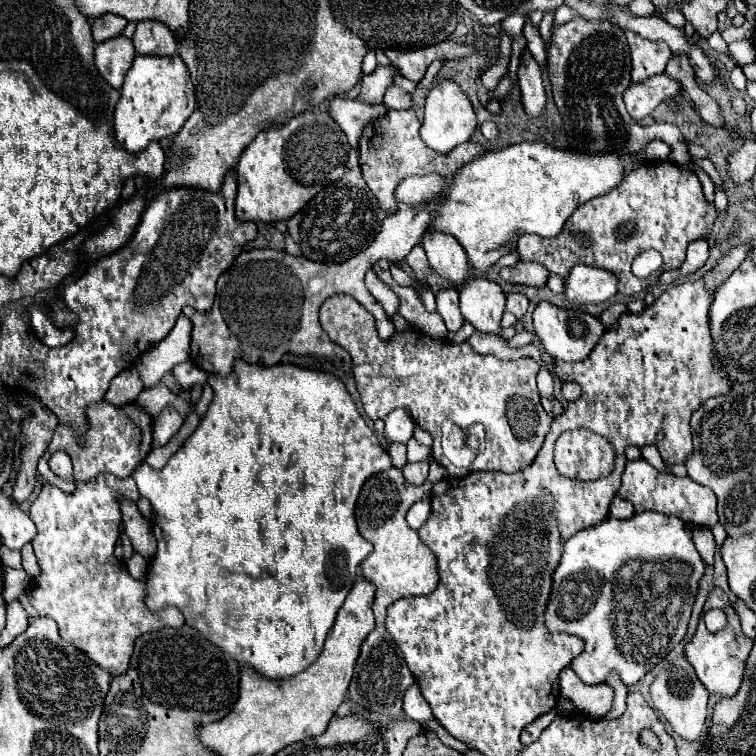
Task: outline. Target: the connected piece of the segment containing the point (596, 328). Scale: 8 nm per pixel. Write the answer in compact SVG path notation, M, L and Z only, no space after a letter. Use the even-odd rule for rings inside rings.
M540 302L534 310L534 330L536 336L542 340L544 350L560 362L580 362L586 356L590 356L590 352L594 350L594 346L598 344L598 340L602 338L602 334L606 332L606 328L602 326L602 322L582 310L564 310L564 308L556 308L548 302Z

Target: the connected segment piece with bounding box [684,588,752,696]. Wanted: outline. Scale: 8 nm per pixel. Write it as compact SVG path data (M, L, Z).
M714 588L708 594L704 610L710 610L710 608L730 610L730 626L726 630L720 630L720 632L708 632L706 626L704 626L704 620L700 618L696 634L686 644L684 654L686 654L686 660L692 664L692 668L696 670L698 680L706 686L708 692L718 694L718 696L734 696L740 690L740 684L742 684L742 676L744 676L744 670L746 670L746 660L748 660L750 650L752 650L752 640L742 634L740 620L736 616L736 612L732 610L730 600L728 600L728 596L724 594L722 588Z

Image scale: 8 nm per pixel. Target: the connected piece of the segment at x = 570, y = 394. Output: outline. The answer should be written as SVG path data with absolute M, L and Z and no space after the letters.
M568 382L568 384L562 386L562 396L564 396L568 402L574 402L574 400L578 400L578 398L582 396L582 388L580 388L578 384L574 384L574 382Z

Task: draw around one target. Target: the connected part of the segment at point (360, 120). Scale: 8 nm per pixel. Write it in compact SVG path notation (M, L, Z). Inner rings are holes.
M334 98L330 102L330 116L334 116L338 126L344 130L352 148L358 148L362 128L366 128L370 120L380 120L386 112L388 108L384 104L368 106L360 104L360 100L344 100L344 98Z

